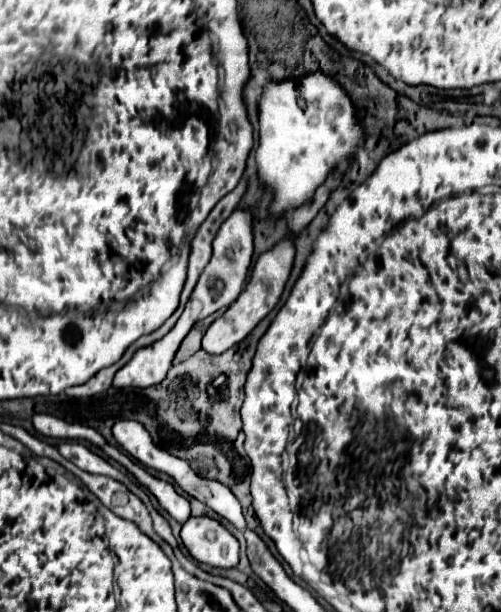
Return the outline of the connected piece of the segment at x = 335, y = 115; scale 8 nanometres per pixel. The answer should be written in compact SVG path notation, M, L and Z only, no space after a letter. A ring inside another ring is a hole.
M315 72L299 78L299 86L295 80L285 80L271 84L271 88L263 92L259 100L259 138L261 144L257 148L257 170L263 186L275 190L271 214L279 216L283 212L293 212L303 202L309 202L315 190L325 182L327 174L343 162L349 162L363 140L363 130L357 120L357 108L343 92L343 88L329 76Z

